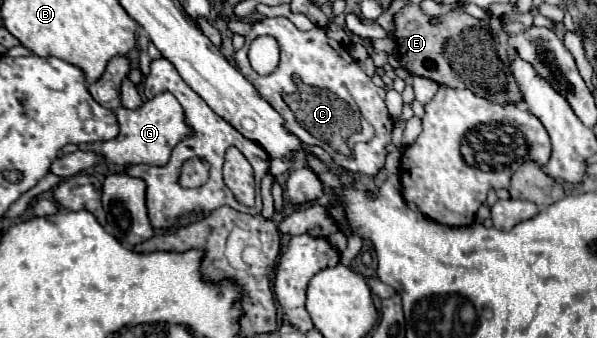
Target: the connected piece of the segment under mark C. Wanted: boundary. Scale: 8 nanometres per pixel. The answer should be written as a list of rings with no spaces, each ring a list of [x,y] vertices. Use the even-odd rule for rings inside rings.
[[[258,17],[246,43],[234,53],[236,65],[252,81],[258,93],[286,119],[286,129],[304,145],[320,145],[334,163],[350,173],[374,177],[386,161],[386,145],[392,141],[392,117],[388,115],[382,87],[376,87],[362,67],[350,57],[344,45],[326,37],[320,27],[300,31],[286,17]],[[270,35],[280,43],[280,65],[266,77],[254,73],[248,63],[248,47],[260,37]]]

